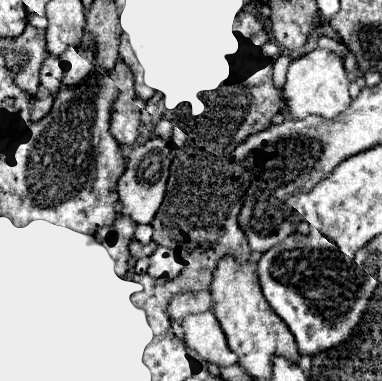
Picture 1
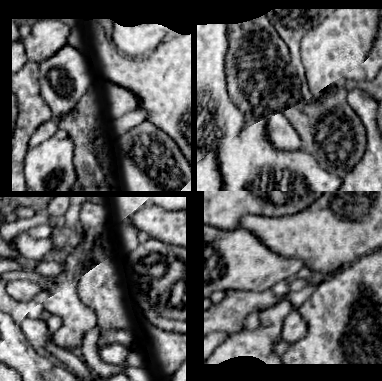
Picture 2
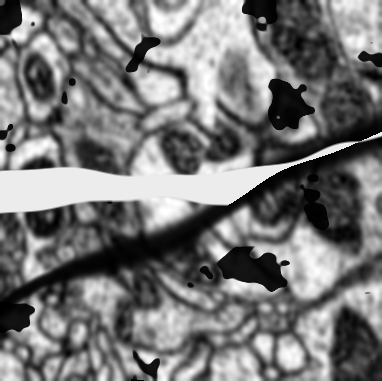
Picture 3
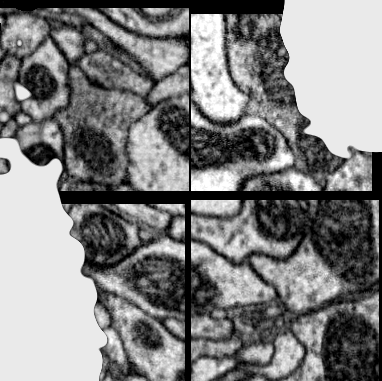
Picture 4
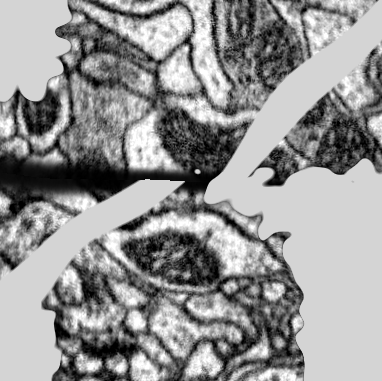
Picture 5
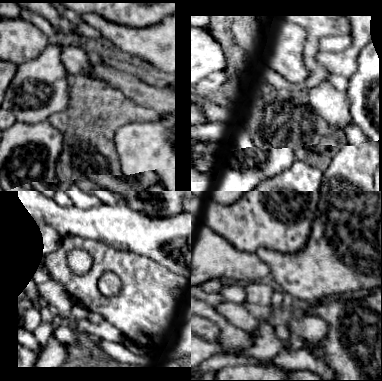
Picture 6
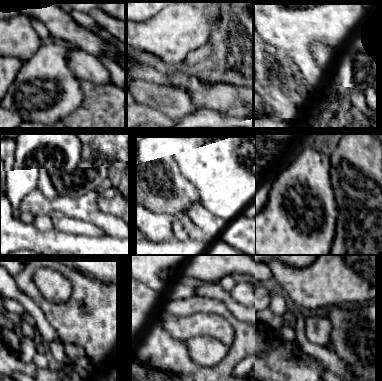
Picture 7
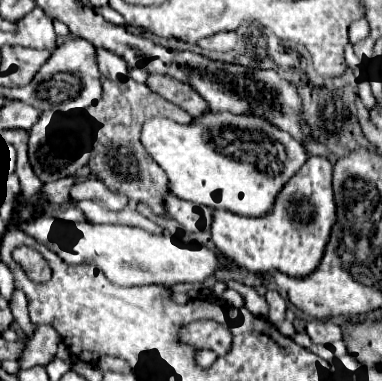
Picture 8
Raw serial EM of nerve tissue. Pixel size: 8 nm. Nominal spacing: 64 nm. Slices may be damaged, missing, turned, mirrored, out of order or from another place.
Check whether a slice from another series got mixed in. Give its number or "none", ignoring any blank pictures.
1

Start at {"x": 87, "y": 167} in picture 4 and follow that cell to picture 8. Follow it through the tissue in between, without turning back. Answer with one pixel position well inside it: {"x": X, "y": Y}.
{"x": 119, "y": 160}

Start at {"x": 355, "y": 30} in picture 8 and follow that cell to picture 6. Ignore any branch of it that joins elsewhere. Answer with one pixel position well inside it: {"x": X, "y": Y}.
{"x": 332, "y": 44}

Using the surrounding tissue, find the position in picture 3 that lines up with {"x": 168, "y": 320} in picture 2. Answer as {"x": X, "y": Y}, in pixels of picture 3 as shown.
{"x": 181, "y": 288}

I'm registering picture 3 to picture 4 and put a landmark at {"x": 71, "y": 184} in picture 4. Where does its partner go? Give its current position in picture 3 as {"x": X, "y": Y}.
{"x": 87, "y": 238}

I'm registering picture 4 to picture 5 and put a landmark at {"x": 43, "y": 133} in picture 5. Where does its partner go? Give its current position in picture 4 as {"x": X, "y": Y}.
{"x": 46, "y": 107}

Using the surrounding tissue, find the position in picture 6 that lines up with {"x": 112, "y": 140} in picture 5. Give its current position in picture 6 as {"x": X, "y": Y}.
{"x": 100, "y": 131}

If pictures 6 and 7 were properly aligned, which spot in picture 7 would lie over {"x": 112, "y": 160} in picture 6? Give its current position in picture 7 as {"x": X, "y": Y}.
{"x": 169, "y": 168}

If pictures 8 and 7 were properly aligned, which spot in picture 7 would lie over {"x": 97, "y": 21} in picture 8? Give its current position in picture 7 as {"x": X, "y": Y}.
{"x": 82, "y": 29}

